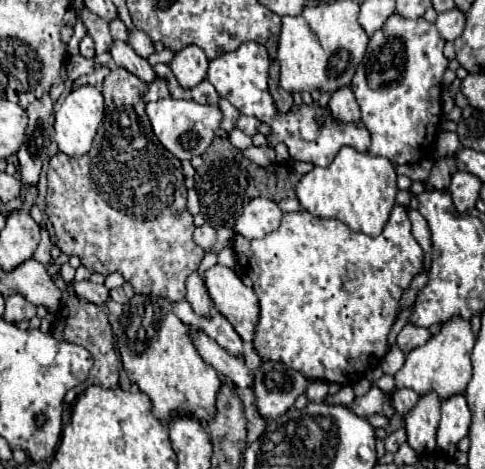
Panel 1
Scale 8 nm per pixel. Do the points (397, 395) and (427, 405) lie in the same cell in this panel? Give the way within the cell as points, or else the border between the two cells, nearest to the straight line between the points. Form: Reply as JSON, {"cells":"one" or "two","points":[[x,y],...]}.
{"cells":"two","points":[[403,417],[416,406],[420,396]]}

